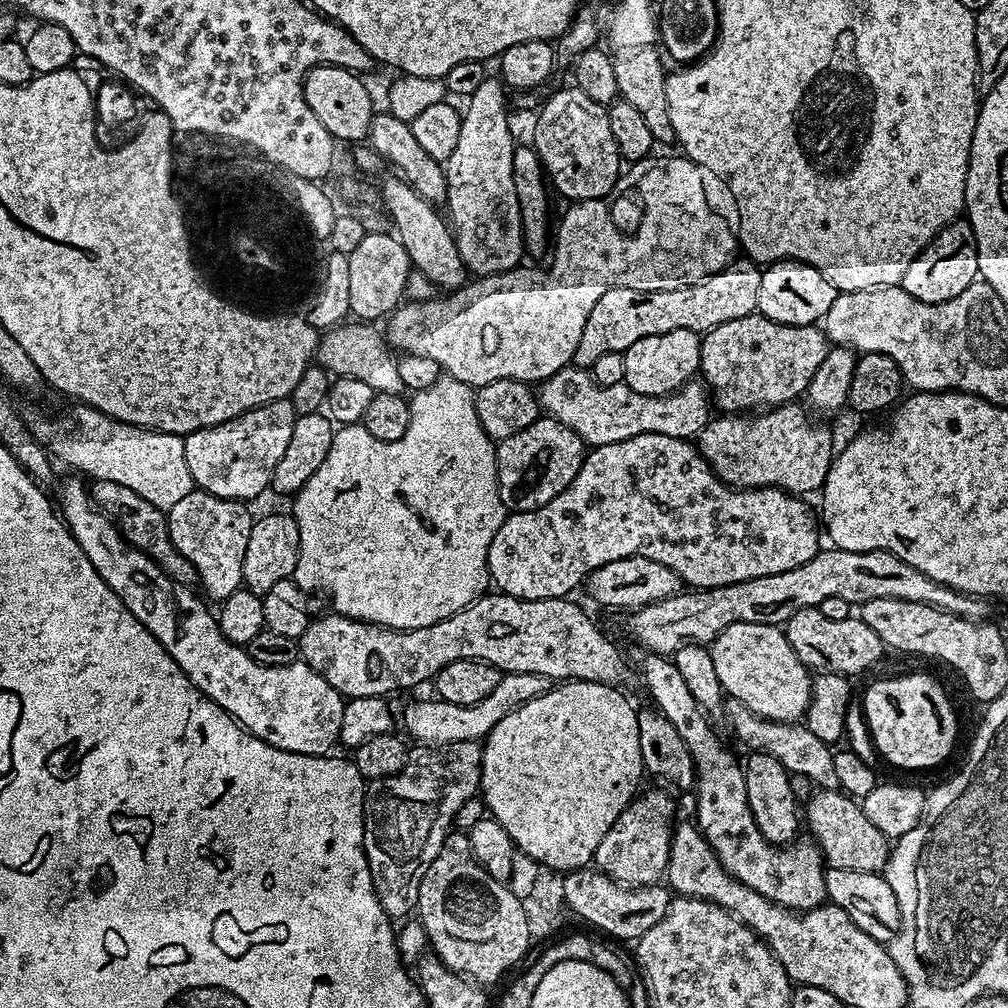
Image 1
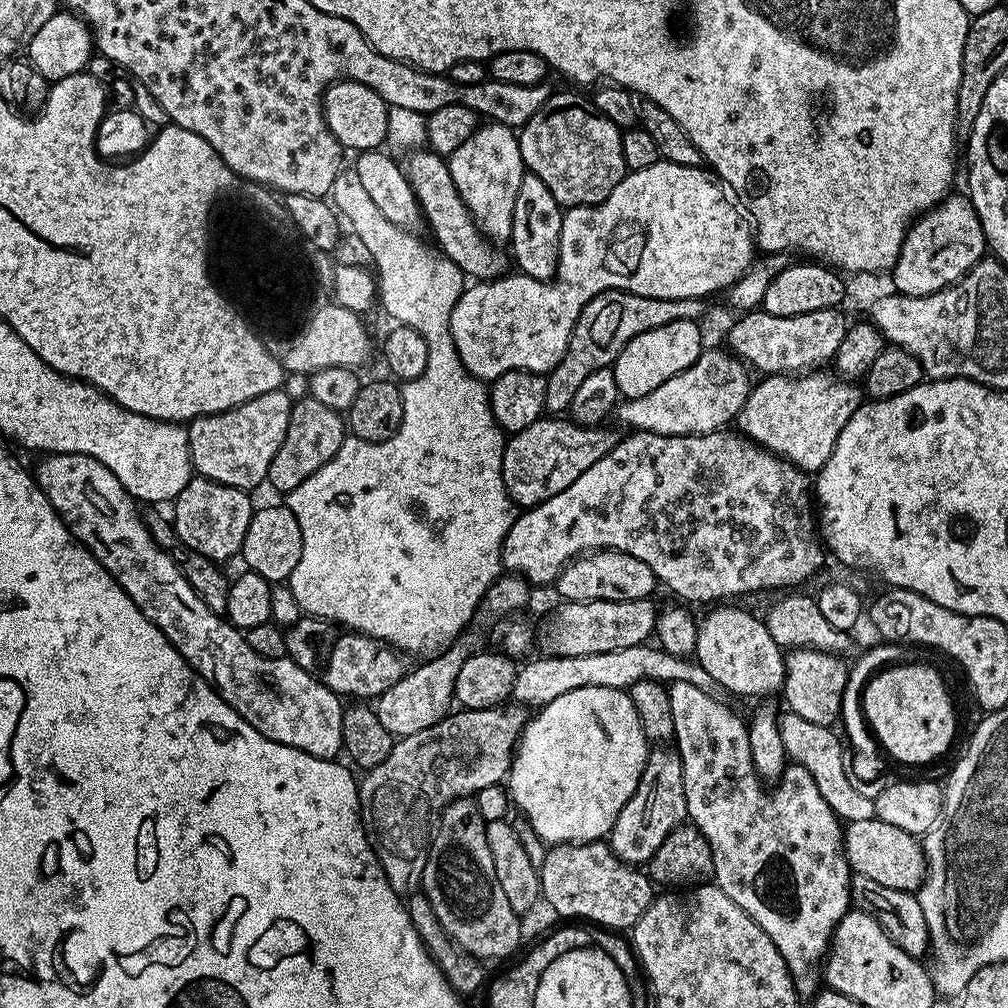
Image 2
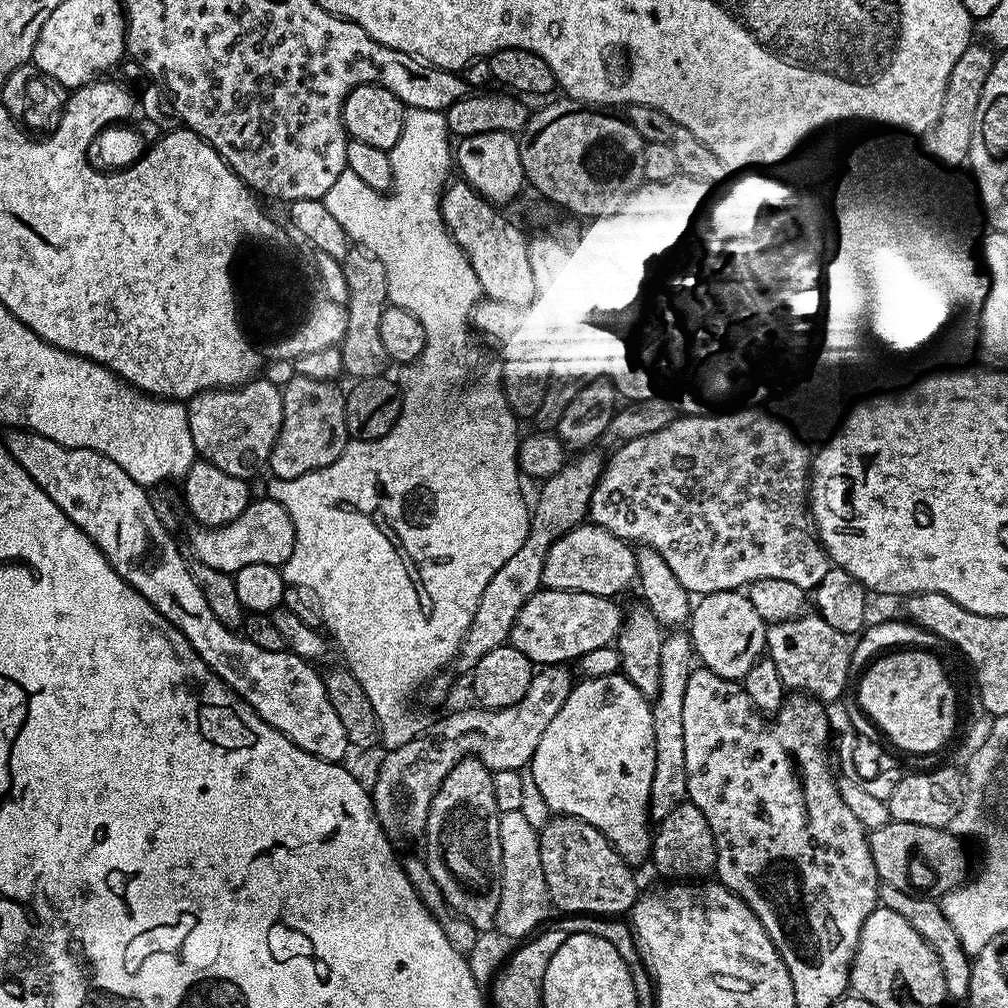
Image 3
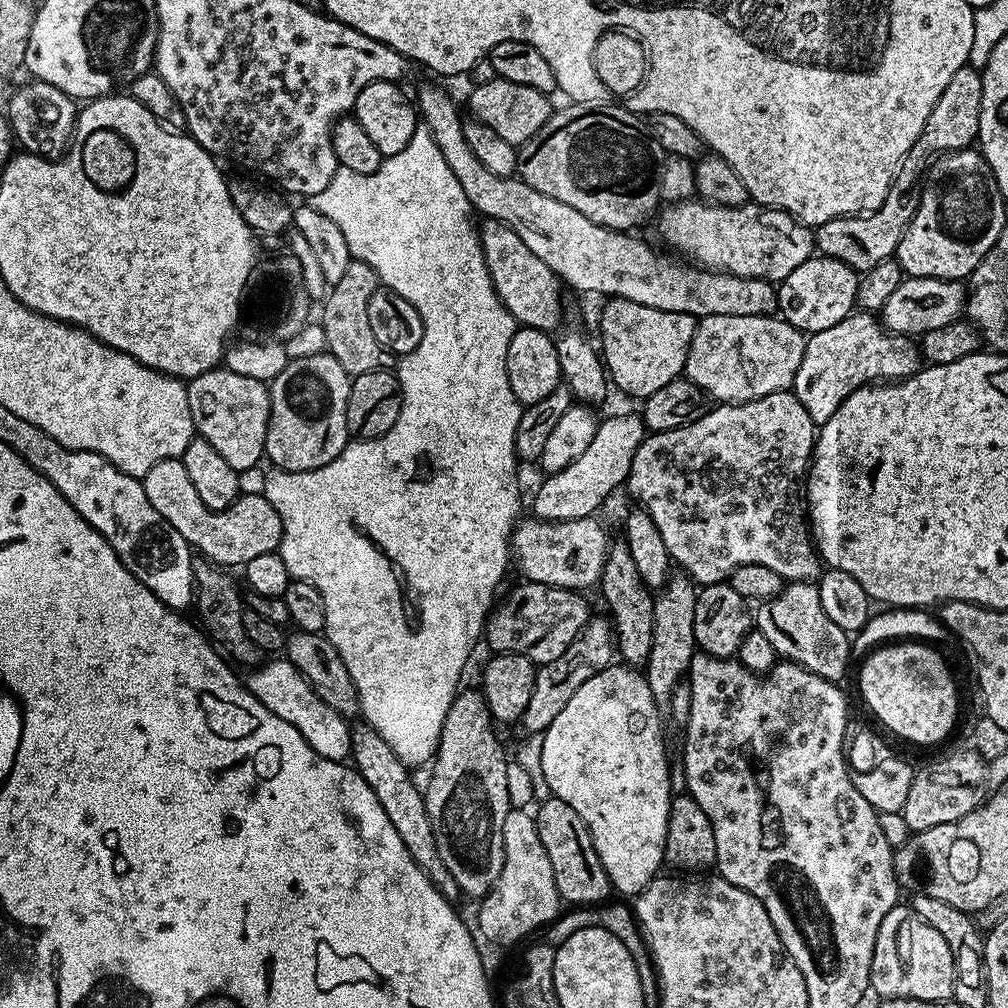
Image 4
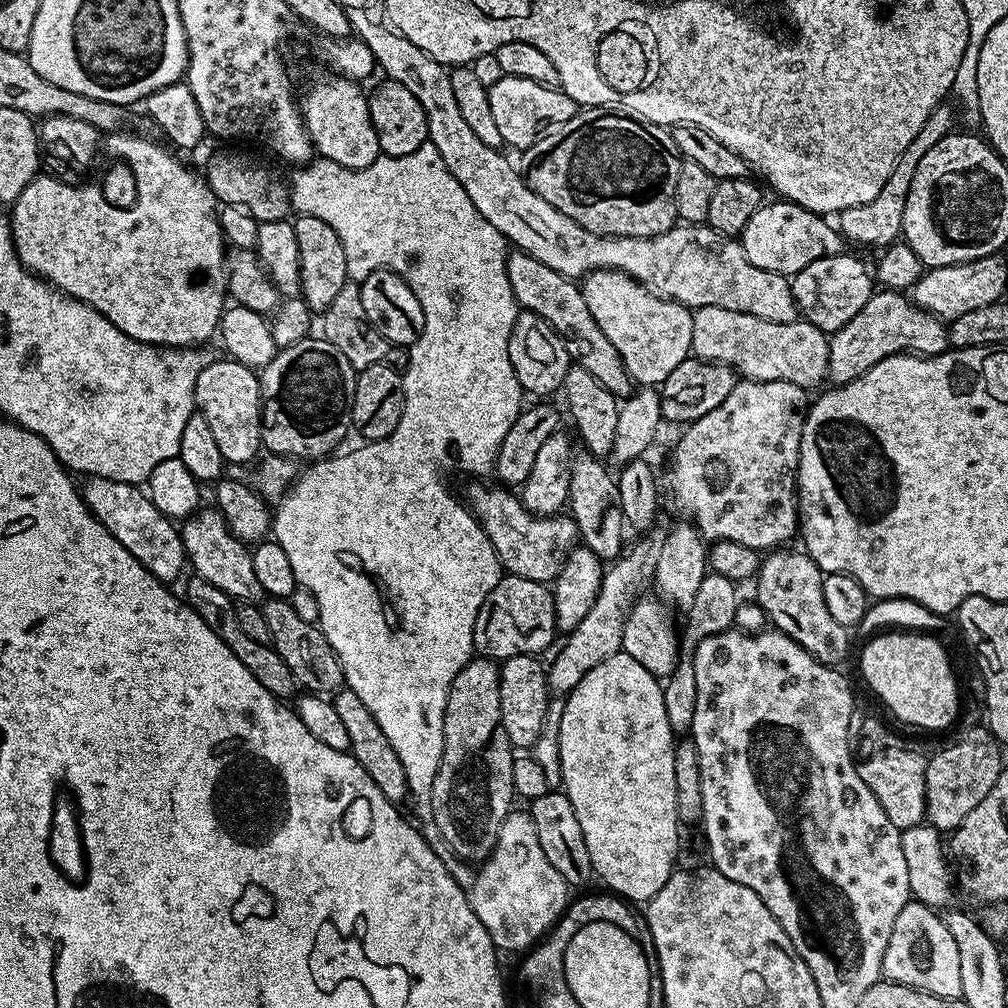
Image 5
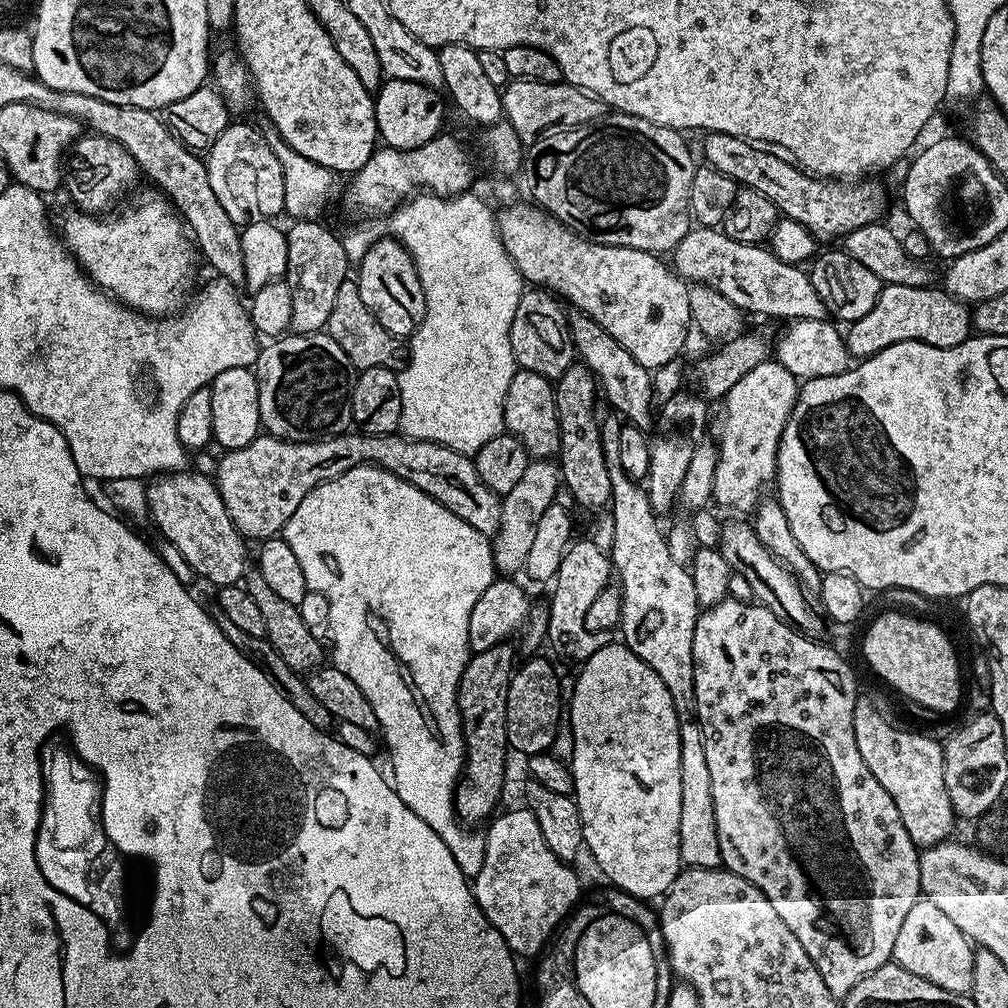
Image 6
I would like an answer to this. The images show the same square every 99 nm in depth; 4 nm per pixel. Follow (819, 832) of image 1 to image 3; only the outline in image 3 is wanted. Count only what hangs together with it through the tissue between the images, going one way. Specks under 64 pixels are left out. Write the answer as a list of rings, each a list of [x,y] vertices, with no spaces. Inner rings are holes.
[[[894,819],[880,829],[872,830],[868,838],[870,854],[874,858],[881,885],[904,888],[908,880],[908,859],[911,858],[912,851],[916,851],[932,867],[933,874],[940,879],[941,893],[951,892],[953,888],[959,888],[969,879],[968,856],[960,849],[960,844],[961,841],[953,836],[951,831],[918,826],[914,822],[898,822]]]

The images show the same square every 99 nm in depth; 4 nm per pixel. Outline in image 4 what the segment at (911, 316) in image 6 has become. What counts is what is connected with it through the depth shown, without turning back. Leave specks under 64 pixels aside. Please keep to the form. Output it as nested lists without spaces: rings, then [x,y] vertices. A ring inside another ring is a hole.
[[[856,310],[838,322],[838,326],[807,337],[802,366],[798,366],[792,388],[798,402],[806,406],[810,418],[819,426],[831,418],[834,410],[838,410],[854,390],[873,382],[899,382],[906,376],[913,376],[921,367],[921,351],[911,335],[889,332],[873,313]]]

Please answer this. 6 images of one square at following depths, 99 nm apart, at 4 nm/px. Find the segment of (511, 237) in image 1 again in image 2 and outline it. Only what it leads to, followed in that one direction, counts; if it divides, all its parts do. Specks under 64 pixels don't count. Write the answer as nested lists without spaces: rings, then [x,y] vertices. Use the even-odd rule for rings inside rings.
[[[481,123],[476,132],[470,134],[470,138],[466,138],[452,156],[447,157],[447,162],[450,178],[454,178],[454,186],[458,188],[462,202],[470,210],[482,234],[493,242],[508,242],[514,219],[514,202],[526,173],[517,133],[506,125]]]

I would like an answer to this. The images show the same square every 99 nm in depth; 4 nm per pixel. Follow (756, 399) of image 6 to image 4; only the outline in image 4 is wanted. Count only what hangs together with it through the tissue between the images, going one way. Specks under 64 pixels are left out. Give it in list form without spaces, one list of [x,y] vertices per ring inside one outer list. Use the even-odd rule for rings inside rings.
[[[785,390],[782,392],[775,392],[774,394],[766,394],[762,398],[758,398],[757,400],[747,400],[746,402],[742,402],[741,404],[726,404],[723,402],[717,403],[715,405],[716,409],[705,411],[703,416],[700,416],[694,422],[690,422],[689,424],[684,424],[681,428],[671,428],[670,430],[666,430],[665,432],[654,432],[648,435],[645,435],[643,442],[638,446],[638,450],[634,454],[634,462],[630,466],[630,470],[628,471],[628,478],[626,481],[626,489],[628,488],[628,492],[633,496],[634,499],[637,500],[639,507],[643,509],[643,511],[648,513],[648,517],[652,519],[654,522],[654,526],[658,526],[658,534],[662,534],[662,542],[666,542],[666,550],[668,551],[671,563],[673,565],[676,564],[681,573],[687,574],[692,577],[693,581],[697,585],[700,586],[708,586],[704,584],[720,584],[729,579],[734,570],[738,570],[738,566],[750,566],[753,564],[754,566],[766,566],[769,570],[774,570],[774,574],[778,574],[785,582],[791,582],[794,580],[807,580],[809,582],[815,581],[817,577],[821,575],[822,572],[822,561],[817,553],[816,546],[813,540],[813,537],[810,535],[810,520],[806,515],[806,504],[802,499],[802,485],[806,480],[806,473],[810,467],[810,461],[812,459],[812,449],[816,446],[816,433],[818,431],[818,426],[812,419],[810,418],[810,414],[806,410],[806,406],[802,406],[802,402],[798,402],[798,398],[796,397],[795,391]]]

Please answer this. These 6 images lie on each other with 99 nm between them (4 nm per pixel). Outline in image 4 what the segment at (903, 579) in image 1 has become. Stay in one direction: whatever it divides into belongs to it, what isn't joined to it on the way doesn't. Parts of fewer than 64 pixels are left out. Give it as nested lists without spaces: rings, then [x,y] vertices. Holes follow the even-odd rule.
[[[520,582],[504,601],[501,599],[489,611],[482,633],[483,643],[488,643],[493,653],[522,654],[537,666],[554,662],[554,658],[566,654],[566,646],[570,646],[570,642],[574,642],[574,638],[578,638],[580,631],[588,625],[590,611],[580,596],[583,595],[571,588]]]

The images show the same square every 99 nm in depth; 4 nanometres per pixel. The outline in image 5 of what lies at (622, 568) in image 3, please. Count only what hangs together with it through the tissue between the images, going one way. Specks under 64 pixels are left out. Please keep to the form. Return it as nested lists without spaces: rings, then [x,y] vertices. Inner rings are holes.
[[[472,478],[464,488],[463,503],[475,516],[482,530],[490,538],[500,559],[501,569],[507,575],[552,582],[563,568],[568,553],[578,544],[576,522],[568,514],[538,516],[527,512],[524,501],[515,491],[495,483],[484,484],[483,479]]]

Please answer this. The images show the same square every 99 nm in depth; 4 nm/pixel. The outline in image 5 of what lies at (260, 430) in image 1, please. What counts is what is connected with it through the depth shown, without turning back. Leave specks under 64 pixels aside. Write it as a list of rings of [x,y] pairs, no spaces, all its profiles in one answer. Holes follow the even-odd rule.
[[[231,358],[213,359],[198,374],[196,406],[198,415],[206,418],[210,431],[229,465],[255,461],[261,455],[260,442],[260,377],[253,369]]]

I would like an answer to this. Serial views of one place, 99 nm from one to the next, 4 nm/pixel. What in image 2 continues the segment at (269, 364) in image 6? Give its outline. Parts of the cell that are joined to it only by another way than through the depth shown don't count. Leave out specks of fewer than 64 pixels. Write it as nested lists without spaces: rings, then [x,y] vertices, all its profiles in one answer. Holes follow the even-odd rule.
[[[307,395],[292,405],[290,426],[286,426],[286,438],[282,446],[278,446],[278,454],[274,454],[274,462],[270,462],[267,483],[273,484],[281,494],[294,491],[310,474],[314,474],[326,462],[330,462],[338,454],[342,442],[346,438],[346,420],[343,415],[330,406],[322,406],[322,402],[314,402]]]

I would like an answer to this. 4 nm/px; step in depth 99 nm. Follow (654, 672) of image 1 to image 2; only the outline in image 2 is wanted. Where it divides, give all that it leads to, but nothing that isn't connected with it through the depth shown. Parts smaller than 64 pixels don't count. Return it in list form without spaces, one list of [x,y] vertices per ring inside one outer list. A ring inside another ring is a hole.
[[[678,681],[668,688],[668,697],[670,698],[670,714],[674,714],[674,747],[680,753],[682,774],[686,782],[688,820],[705,836],[710,850],[713,851],[714,883],[733,902],[738,902],[738,906],[742,906],[742,910],[746,910],[746,914],[750,914],[750,918],[754,918],[757,926],[768,935],[770,942],[774,942],[774,946],[782,954],[786,966],[791,970],[796,981],[797,996],[812,998],[816,996],[818,989],[821,987],[822,976],[818,969],[821,967],[822,961],[827,957],[832,937],[836,935],[838,922],[850,911],[850,905],[853,903],[852,878],[854,873],[848,867],[848,859],[844,853],[844,828],[842,827],[842,821],[839,816],[836,816],[830,806],[824,808],[825,804],[820,804],[822,794],[816,796],[818,786],[812,788],[812,784],[804,784],[804,780],[792,780],[792,772],[788,771],[788,769],[784,770],[788,780],[780,777],[775,785],[780,792],[777,792],[774,787],[771,791],[765,787],[759,776],[757,776],[754,762],[751,760],[750,738],[748,737],[749,725],[746,723],[745,718],[743,720],[730,705],[723,704],[723,699],[719,695],[711,696],[705,690],[697,688],[697,686],[691,685],[688,682]]]

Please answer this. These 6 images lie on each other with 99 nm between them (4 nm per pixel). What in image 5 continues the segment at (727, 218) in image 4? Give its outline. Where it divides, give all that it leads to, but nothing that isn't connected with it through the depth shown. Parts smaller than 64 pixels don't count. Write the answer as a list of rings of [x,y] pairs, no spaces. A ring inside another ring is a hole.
[[[783,198],[773,199],[761,204],[758,210],[746,222],[738,239],[746,250],[746,258],[762,270],[777,272],[789,278],[797,276],[810,262],[818,262],[823,256],[839,256],[845,251],[846,241],[835,227],[827,224],[825,217],[811,212],[802,206],[792,204]]]

